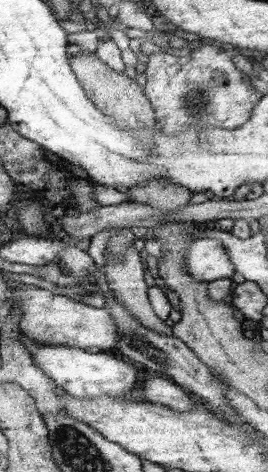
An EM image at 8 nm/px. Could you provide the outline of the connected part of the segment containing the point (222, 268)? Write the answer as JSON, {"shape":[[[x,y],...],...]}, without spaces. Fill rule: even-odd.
{"shape":[[[198,238],[186,248],[184,260],[186,269],[201,282],[231,279],[236,272],[236,266],[229,258],[225,245],[217,239]]]}

